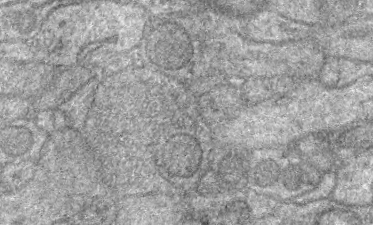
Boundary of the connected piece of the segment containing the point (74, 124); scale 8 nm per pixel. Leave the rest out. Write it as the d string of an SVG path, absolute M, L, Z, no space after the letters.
M107 74L96 75L80 87L69 99L63 102L58 109L67 116L69 127L80 131L85 124L88 111L93 103L96 88L101 77Z

